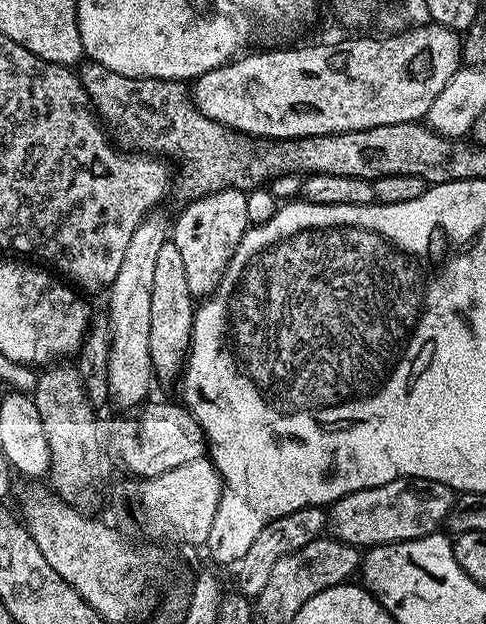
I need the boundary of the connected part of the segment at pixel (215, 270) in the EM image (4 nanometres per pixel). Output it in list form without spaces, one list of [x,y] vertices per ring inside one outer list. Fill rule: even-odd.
[[[221,189],[207,197],[195,197],[178,221],[172,225],[172,240],[180,247],[184,258],[184,271],[188,274],[188,287],[195,298],[206,296],[222,281],[222,276],[231,268],[240,239],[250,228],[248,199],[240,189]]]

